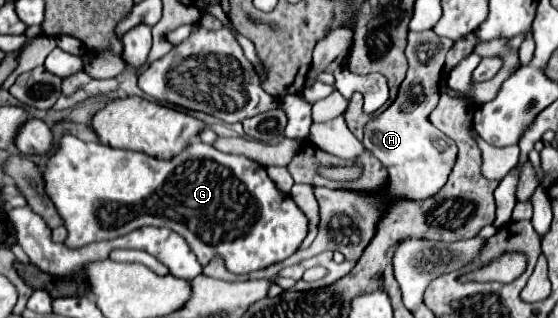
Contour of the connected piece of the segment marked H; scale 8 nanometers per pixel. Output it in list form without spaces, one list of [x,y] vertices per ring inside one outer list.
[[[408,31],[408,45],[404,51],[408,59],[408,73],[392,105],[384,109],[380,115],[372,117],[372,121],[364,125],[362,143],[350,133],[350,129],[344,123],[342,113],[346,111],[348,103],[338,91],[334,91],[330,97],[318,101],[312,107],[312,119],[316,123],[310,127],[310,139],[316,147],[350,161],[356,161],[360,153],[370,149],[388,169],[388,183],[380,193],[352,193],[352,191],[332,191],[326,187],[314,187],[314,197],[320,205],[318,235],[314,239],[314,247],[318,249],[316,253],[328,251],[328,249],[340,251],[340,237],[342,237],[340,231],[344,231],[344,225],[348,225],[348,221],[352,223],[352,217],[322,217],[322,207],[352,207],[354,209],[356,221],[352,223],[352,245],[348,245],[348,253],[352,253],[352,261],[356,261],[360,253],[364,251],[364,247],[368,245],[368,241],[372,239],[374,221],[380,219],[380,213],[386,209],[388,201],[432,197],[432,193],[438,193],[438,189],[442,189],[442,185],[446,183],[454,167],[458,149],[450,137],[446,137],[428,121],[428,115],[438,105],[438,97],[440,97],[438,87],[442,79],[444,57],[450,47],[452,47],[452,41],[440,39],[432,31],[420,31],[420,33]]]

